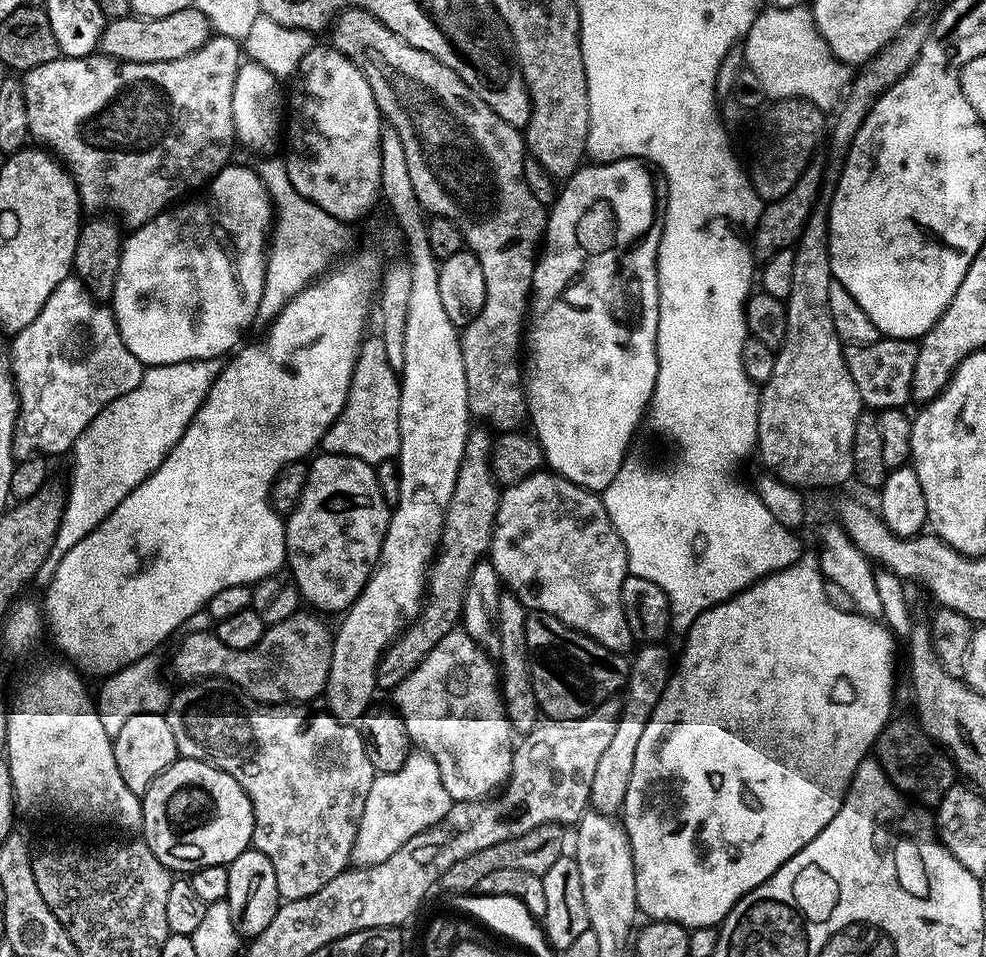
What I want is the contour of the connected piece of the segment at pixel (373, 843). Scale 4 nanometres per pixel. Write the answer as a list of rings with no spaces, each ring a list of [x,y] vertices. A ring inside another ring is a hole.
[[[414,750],[406,758],[402,770],[381,772],[366,794],[366,806],[358,822],[358,834],[352,847],[351,863],[356,866],[386,862],[394,850],[406,846],[410,838],[422,834],[434,826],[450,810],[453,800],[442,786],[442,774],[438,774],[438,762],[430,754]]]

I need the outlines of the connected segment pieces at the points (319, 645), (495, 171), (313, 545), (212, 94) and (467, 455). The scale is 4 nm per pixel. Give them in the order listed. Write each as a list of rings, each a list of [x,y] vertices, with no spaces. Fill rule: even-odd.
[[[311,611],[295,612],[286,622],[267,625],[262,638],[252,648],[230,650],[218,642],[215,631],[184,634],[172,656],[172,672],[180,682],[204,682],[207,676],[233,680],[253,700],[269,706],[285,702],[308,702],[325,691],[332,661],[333,633]]]
[[[347,8],[331,25],[331,47],[337,48],[354,62],[370,82],[370,90],[380,107],[387,125],[402,138],[410,182],[421,208],[432,216],[450,218],[462,234],[467,251],[473,252],[482,265],[486,278],[486,302],[482,314],[460,332],[462,362],[466,366],[468,411],[477,421],[500,432],[515,432],[528,420],[528,400],[524,396],[522,379],[522,344],[520,335],[526,332],[526,317],[530,312],[532,275],[536,272],[538,249],[546,227],[546,208],[530,192],[524,181],[523,166],[526,140],[521,129],[502,122],[482,98],[478,98],[450,70],[430,54],[410,46],[398,34],[391,32],[378,18],[360,8]]]
[[[331,454],[317,455],[308,464],[308,477],[302,490],[302,498],[296,509],[286,516],[284,541],[288,551],[287,571],[291,572],[292,581],[298,586],[301,597],[307,603],[309,600],[313,604],[311,605],[313,609],[321,608],[316,609],[321,613],[340,614],[356,601],[358,594],[362,594],[380,557],[389,515],[390,506],[382,498],[382,490],[378,486],[376,469],[373,465],[353,456]]]
[[[216,34],[198,50],[194,50],[194,54],[186,54],[186,58],[174,58],[174,62],[122,62],[103,54],[93,54],[64,56],[54,62],[46,62],[46,66],[34,66],[34,70],[23,73],[22,76],[31,139],[51,152],[71,172],[80,195],[81,209],[88,211],[89,208],[89,213],[92,214],[115,214],[125,225],[128,223],[129,229],[141,228],[143,224],[150,222],[150,218],[173,207],[181,198],[203,189],[208,181],[213,180],[222,169],[228,167],[233,159],[232,147],[237,147],[238,144],[234,130],[234,78],[241,63],[241,45],[234,38]]]
[[[476,427],[469,431],[466,438],[464,457],[454,482],[454,494],[444,515],[444,533],[440,535],[439,549],[428,569],[426,588],[430,595],[423,601],[419,616],[385,650],[376,668],[377,689],[397,688],[420,665],[422,658],[426,658],[426,654],[430,654],[430,650],[434,650],[434,646],[438,646],[438,642],[442,642],[442,638],[446,638],[446,634],[461,623],[470,574],[474,574],[474,566],[489,555],[501,489],[492,477],[493,433],[487,427]]]

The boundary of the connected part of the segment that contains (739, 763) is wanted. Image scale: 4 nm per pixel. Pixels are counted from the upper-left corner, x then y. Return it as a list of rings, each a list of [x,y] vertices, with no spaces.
[[[802,558],[790,565],[789,568],[772,572],[769,576],[763,576],[761,580],[755,580],[750,587],[739,592],[737,596],[731,596],[729,600],[723,600],[721,604],[715,604],[710,610],[698,614],[698,618],[688,627],[688,631],[683,637],[683,640],[685,639],[684,653],[681,654],[680,660],[678,656],[678,663],[675,665],[672,679],[669,680],[666,690],[658,702],[658,706],[652,711],[650,722],[646,722],[646,730],[642,730],[642,738],[638,741],[638,750],[634,750],[634,770],[630,770],[630,786],[626,786],[626,798],[624,799],[624,807],[622,809],[622,823],[632,847],[634,870],[636,871],[636,906],[643,915],[645,912],[645,917],[654,920],[678,922],[689,930],[693,928],[711,928],[719,925],[720,921],[726,918],[726,914],[730,914],[730,910],[747,892],[754,890],[762,882],[769,880],[788,859],[794,854],[798,854],[798,850],[805,848],[828,825],[830,818],[834,818],[834,814],[838,814],[838,810],[842,806],[844,796],[848,793],[848,787],[858,770],[858,766],[869,755],[870,749],[875,745],[876,740],[880,736],[880,731],[888,725],[889,720],[893,719],[892,687],[896,684],[897,641],[879,619],[861,615],[858,611],[847,612],[846,610],[838,610],[838,606],[834,602],[830,592],[830,597],[828,597],[824,584],[826,585],[826,577],[819,561],[813,559],[810,561],[808,558]]]

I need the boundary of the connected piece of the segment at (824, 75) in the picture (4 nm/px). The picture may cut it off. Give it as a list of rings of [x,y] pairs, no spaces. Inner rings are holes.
[[[765,7],[744,37],[744,63],[762,82],[769,101],[809,100],[815,108],[835,109],[850,87],[850,68],[826,46],[807,7]],[[849,72],[849,76],[848,76]]]

